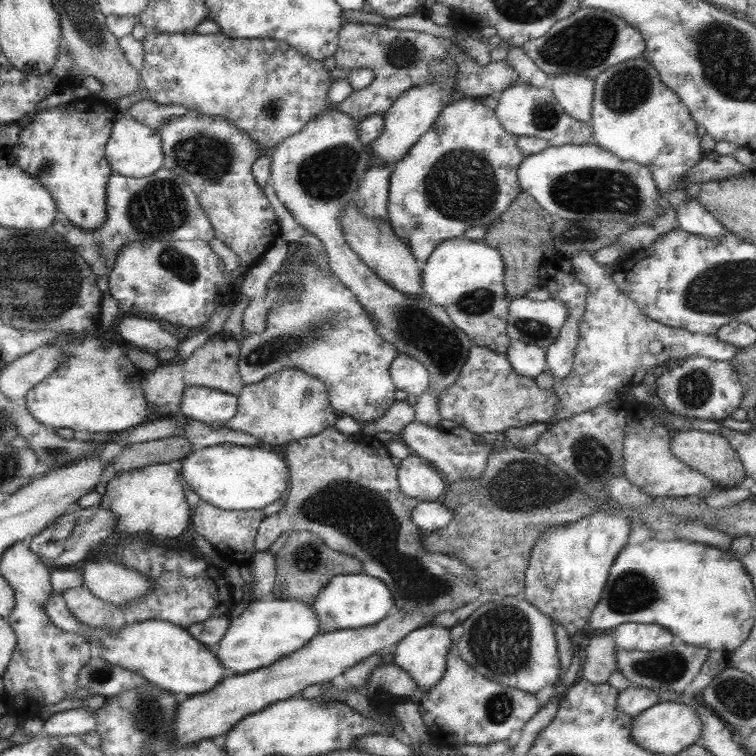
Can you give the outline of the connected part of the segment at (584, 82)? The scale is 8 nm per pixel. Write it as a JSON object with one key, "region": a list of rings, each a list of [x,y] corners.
{"region":[[[557,74],[549,78],[549,88],[567,118],[573,118],[573,122],[585,122],[589,126],[593,80],[583,78],[581,74]]]}

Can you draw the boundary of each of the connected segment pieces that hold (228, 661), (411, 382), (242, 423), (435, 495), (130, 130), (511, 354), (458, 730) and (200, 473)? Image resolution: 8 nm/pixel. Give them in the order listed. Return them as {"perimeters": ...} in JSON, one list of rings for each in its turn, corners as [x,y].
{"perimeters":[[[[263,598],[247,604],[247,608],[237,618],[231,618],[227,632],[213,648],[213,654],[217,656],[217,662],[223,666],[223,670],[231,670],[235,676],[247,674],[265,668],[285,658],[287,654],[293,654],[295,650],[303,648],[311,638],[315,638],[317,632],[319,620],[313,612],[313,606],[297,600]]],[[[399,354],[391,366],[389,366],[391,382],[397,390],[403,390],[405,394],[419,396],[429,388],[429,372],[421,362],[407,354]]],[[[285,368],[255,386],[243,386],[237,396],[237,412],[231,420],[219,422],[219,428],[239,430],[265,444],[289,444],[301,438],[317,436],[319,432],[333,428],[339,414],[331,408],[325,384],[301,370]]],[[[407,456],[397,468],[399,492],[417,502],[439,502],[447,484],[423,458]]],[[[119,116],[113,124],[111,136],[105,142],[105,160],[109,162],[113,174],[125,178],[145,178],[159,168],[163,168],[163,146],[157,132],[151,132],[147,126],[141,126],[129,116]]],[[[511,342],[505,352],[513,372],[523,378],[535,380],[541,372],[545,372],[545,350],[527,342]]],[[[451,648],[445,658],[445,672],[441,680],[419,698],[419,718],[427,726],[431,744],[439,748],[477,744],[487,746],[507,740],[511,732],[521,730],[541,708],[535,694],[521,692],[517,688],[501,686],[489,678],[481,678],[471,666],[467,666]]],[[[207,446],[195,450],[181,460],[179,476],[201,502],[217,506],[219,510],[263,510],[279,500],[291,478],[285,458],[257,446]]]]}

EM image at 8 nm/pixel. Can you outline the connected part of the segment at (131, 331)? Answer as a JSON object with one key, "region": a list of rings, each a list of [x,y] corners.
{"region":[[[121,316],[121,320],[115,326],[115,332],[123,346],[127,348],[137,348],[137,350],[177,350],[179,348],[179,338],[173,336],[171,332],[165,332],[159,322],[145,320],[145,318],[135,318],[135,316]]]}

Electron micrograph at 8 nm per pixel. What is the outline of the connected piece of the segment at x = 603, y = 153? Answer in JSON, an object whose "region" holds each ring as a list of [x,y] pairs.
{"region":[[[595,144],[547,146],[537,154],[525,156],[517,170],[517,184],[551,218],[561,220],[617,220],[627,222],[629,228],[637,228],[667,212],[657,198],[649,168],[621,160]]]}

